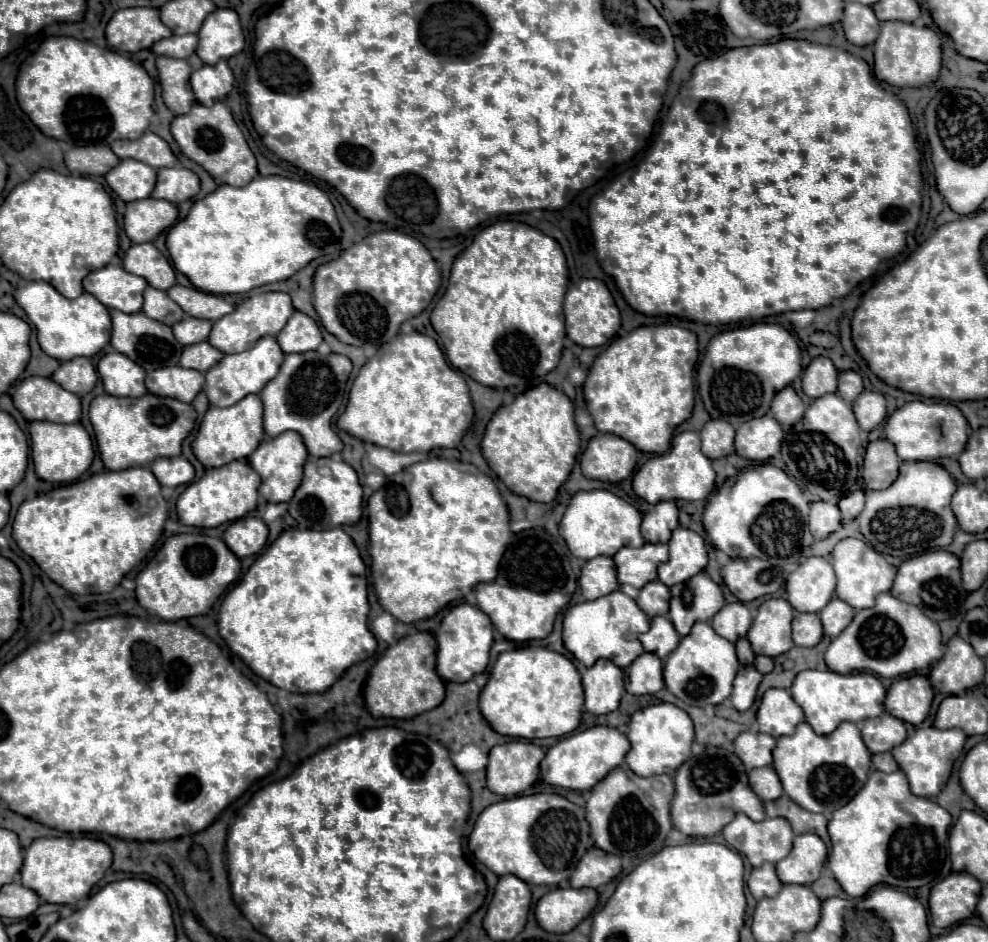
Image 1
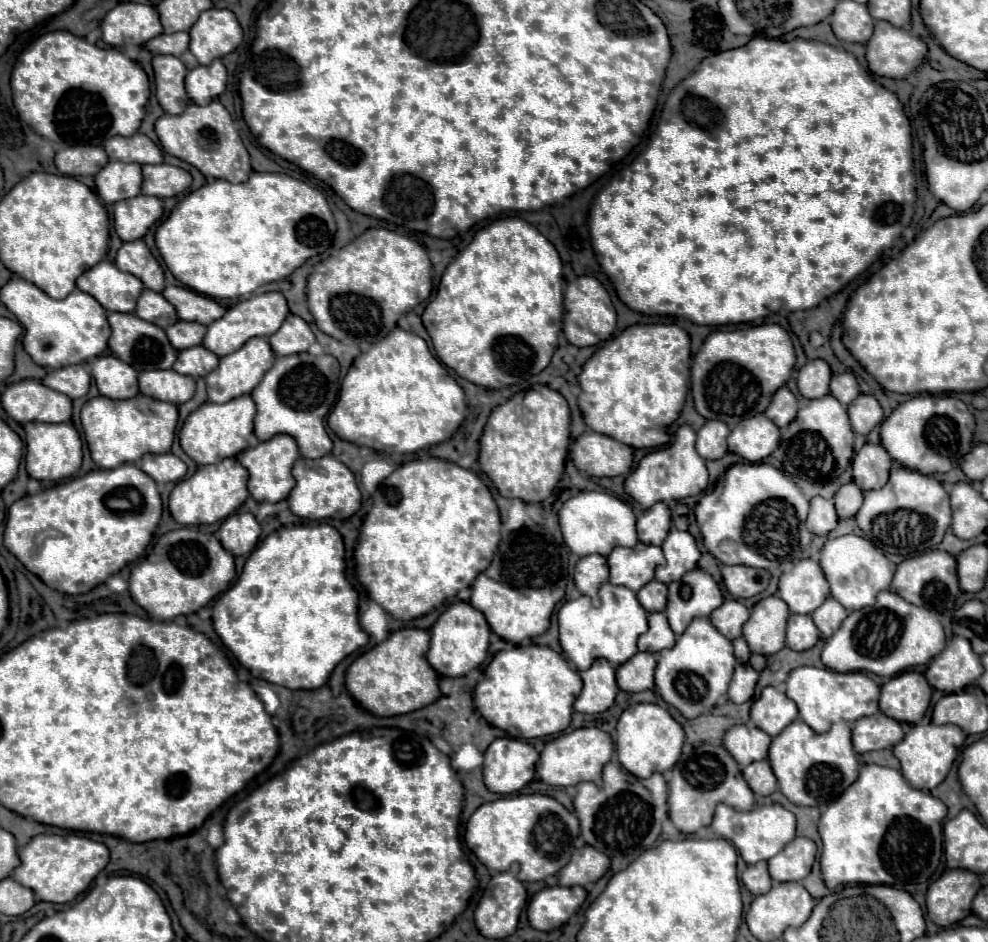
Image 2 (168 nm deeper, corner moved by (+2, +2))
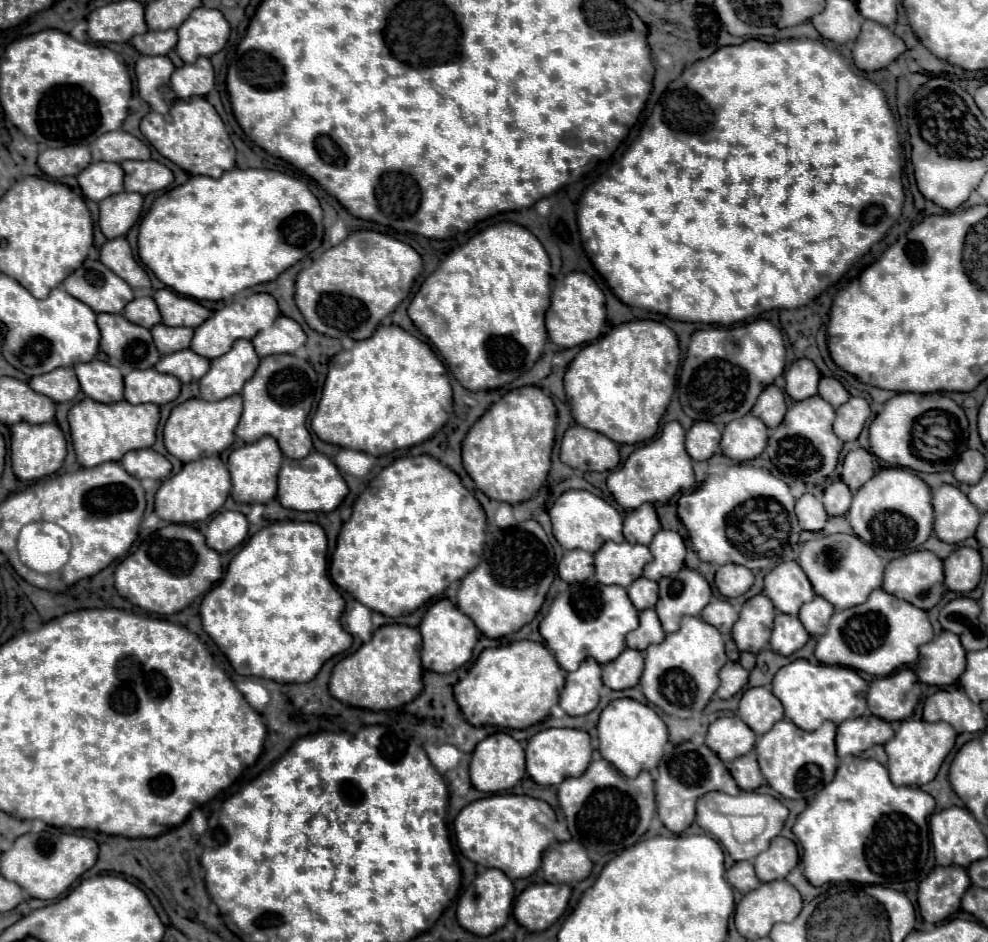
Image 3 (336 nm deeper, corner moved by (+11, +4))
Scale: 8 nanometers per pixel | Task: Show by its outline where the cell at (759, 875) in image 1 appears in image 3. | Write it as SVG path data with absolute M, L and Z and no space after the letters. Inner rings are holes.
M737 861L727 871L727 879L741 893L749 893L749 891L757 889L757 885L761 885L761 881L755 875L755 869L753 869L753 863L751 861Z

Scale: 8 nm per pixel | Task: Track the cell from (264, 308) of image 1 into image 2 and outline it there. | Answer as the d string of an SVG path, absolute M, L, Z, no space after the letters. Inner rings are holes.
M272 291L272 293L264 293L264 295L250 297L246 301L240 301L238 305L230 307L224 313L222 319L210 323L202 345L206 349L210 349L218 357L230 355L230 353L238 351L250 337L270 337L284 323L286 315L288 315L288 305L286 305L286 299L284 299L282 293Z

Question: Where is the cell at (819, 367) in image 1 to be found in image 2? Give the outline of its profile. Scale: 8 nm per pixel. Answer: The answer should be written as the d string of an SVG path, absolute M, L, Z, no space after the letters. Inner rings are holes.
M812 359L798 371L798 391L806 399L818 399L828 395L832 371L826 361Z

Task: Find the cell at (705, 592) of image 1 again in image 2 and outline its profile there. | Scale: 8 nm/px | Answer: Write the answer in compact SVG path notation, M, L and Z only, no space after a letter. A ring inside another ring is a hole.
M694 569L668 585L666 617L676 635L684 633L694 617L708 617L722 605L722 593L710 573Z

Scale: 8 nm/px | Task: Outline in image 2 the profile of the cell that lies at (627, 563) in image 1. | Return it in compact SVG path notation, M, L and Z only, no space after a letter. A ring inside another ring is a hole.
M636 543L634 547L616 547L608 555L610 583L630 587L632 591L642 589L654 579L654 569L666 559L660 547Z

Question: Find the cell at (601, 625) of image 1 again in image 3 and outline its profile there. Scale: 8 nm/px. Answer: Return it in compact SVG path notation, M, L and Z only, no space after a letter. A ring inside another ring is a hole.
M595 579L575 583L569 591L561 593L549 613L539 623L539 633L543 635L547 647L553 651L557 663L565 671L577 669L585 657L593 657L597 663L605 665L613 661L625 649L625 635L639 625L639 613L633 609L629 595L619 585L601 585Z

